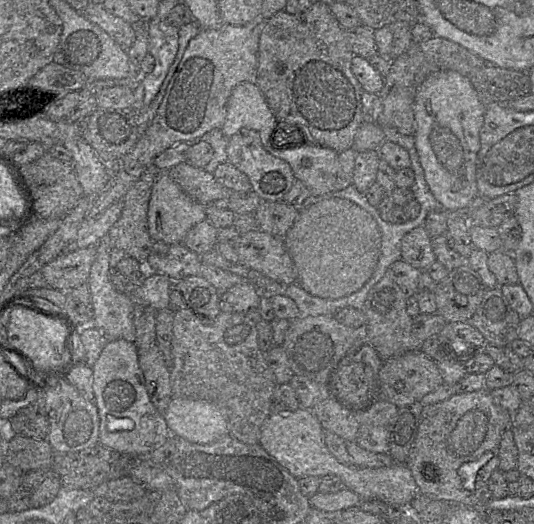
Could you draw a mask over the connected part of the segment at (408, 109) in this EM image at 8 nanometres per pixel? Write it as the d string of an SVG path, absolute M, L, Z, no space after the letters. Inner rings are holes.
M441 37L414 43L405 53L391 61L388 74L384 77L384 86L379 93L383 110L376 123L384 130L396 129L399 133L413 135L416 130L414 101L421 83L430 75L445 71L456 71L466 77L477 68L486 65L483 59L459 44Z

